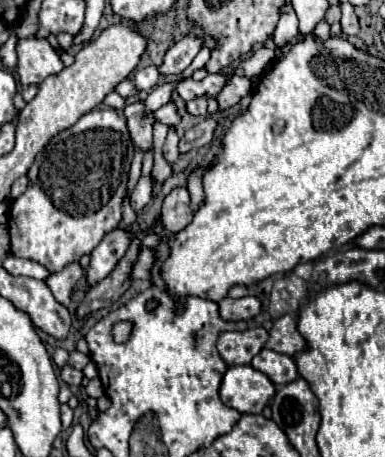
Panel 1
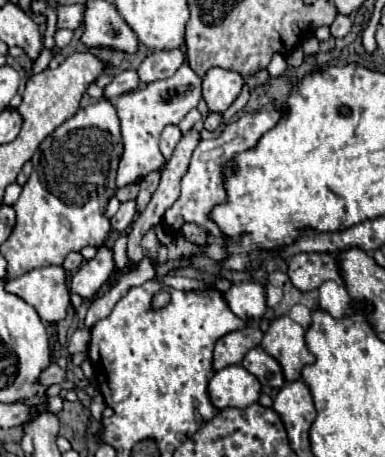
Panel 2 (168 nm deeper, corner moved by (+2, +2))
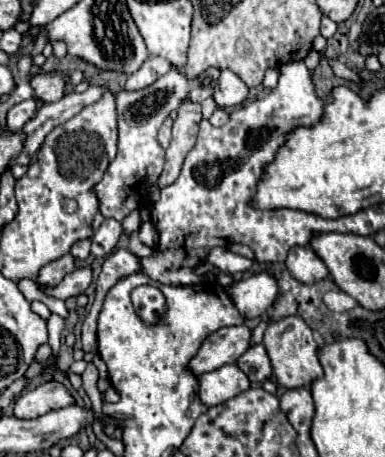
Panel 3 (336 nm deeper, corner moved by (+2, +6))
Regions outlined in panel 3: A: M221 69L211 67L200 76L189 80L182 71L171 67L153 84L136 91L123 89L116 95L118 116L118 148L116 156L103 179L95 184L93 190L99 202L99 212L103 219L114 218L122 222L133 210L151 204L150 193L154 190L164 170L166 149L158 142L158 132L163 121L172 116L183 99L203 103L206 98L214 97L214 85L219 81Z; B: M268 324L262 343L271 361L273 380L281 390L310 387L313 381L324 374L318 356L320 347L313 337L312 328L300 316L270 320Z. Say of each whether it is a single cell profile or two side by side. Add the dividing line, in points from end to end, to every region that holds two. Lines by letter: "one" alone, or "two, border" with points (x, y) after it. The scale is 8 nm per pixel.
A: one
B: one

